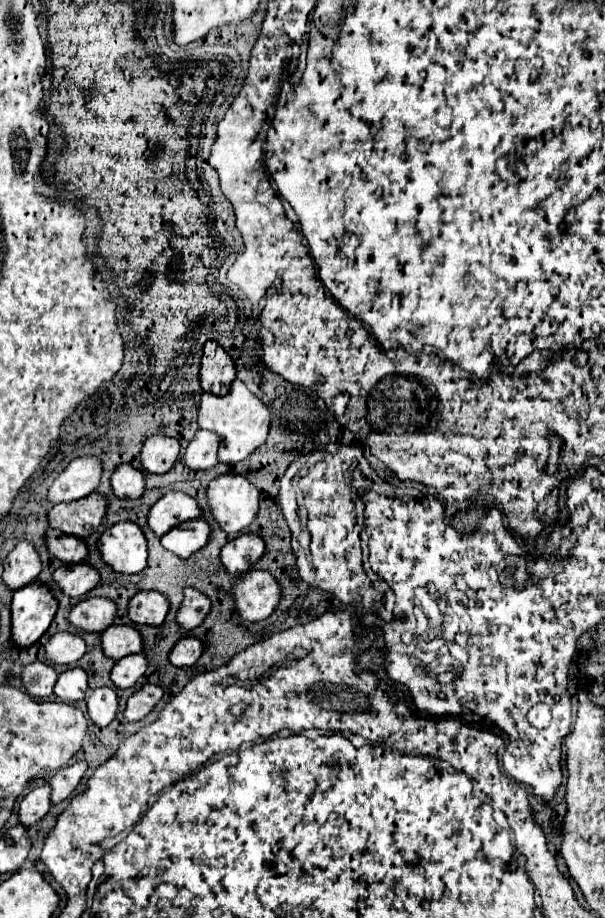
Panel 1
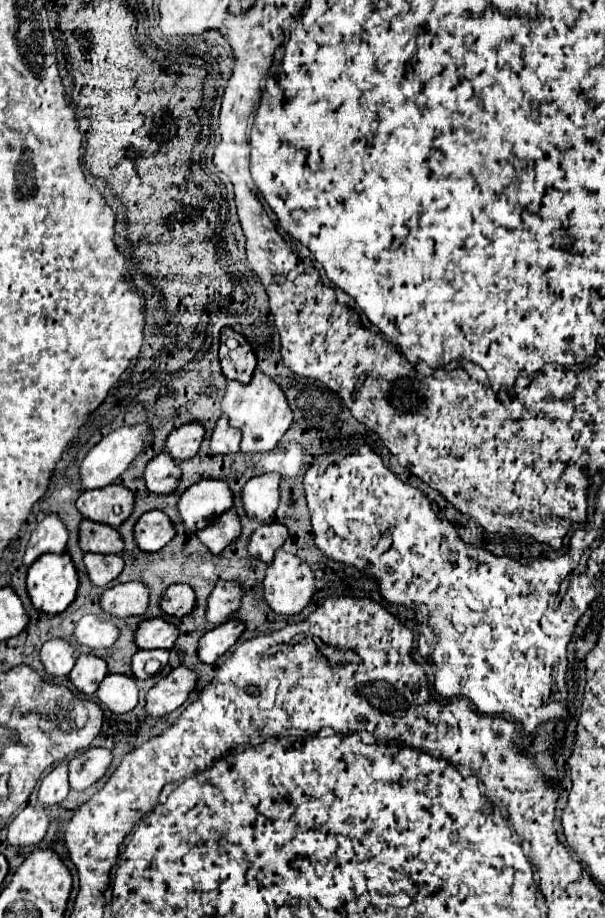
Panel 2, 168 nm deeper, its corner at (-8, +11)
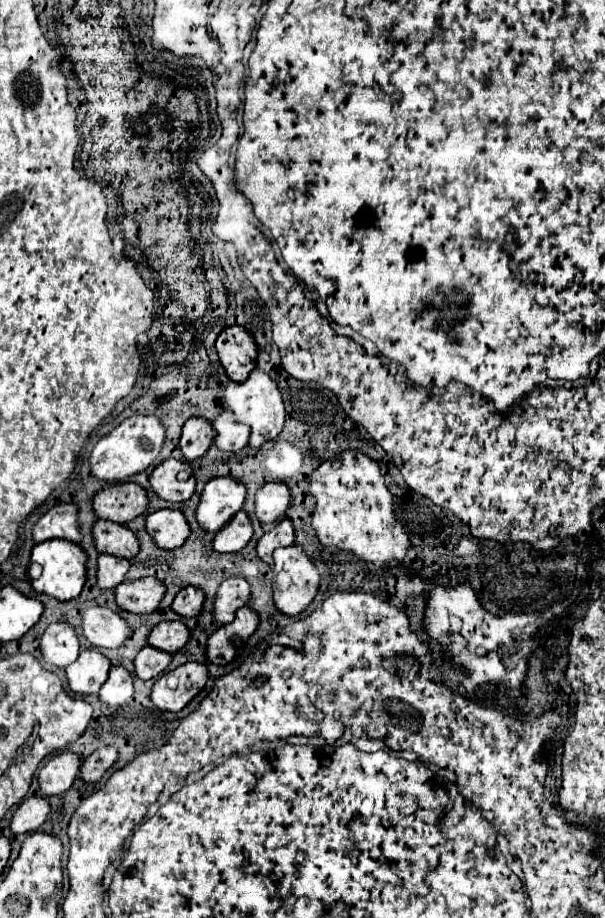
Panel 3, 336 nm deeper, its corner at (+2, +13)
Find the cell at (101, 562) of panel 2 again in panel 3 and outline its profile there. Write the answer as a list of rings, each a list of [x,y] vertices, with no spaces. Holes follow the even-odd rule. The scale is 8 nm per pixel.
[[[101,554],[99,556],[99,568],[97,568],[97,586],[103,590],[119,586],[127,576],[129,566],[131,566],[131,562],[125,558]]]

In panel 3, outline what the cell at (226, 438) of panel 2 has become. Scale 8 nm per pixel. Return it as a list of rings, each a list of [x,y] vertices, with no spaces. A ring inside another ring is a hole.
[[[223,410],[223,414],[219,414],[217,420],[213,420],[213,426],[217,430],[215,446],[219,450],[237,452],[237,450],[241,450],[241,448],[247,446],[249,434],[251,434],[249,426],[237,422],[235,414],[231,410]]]

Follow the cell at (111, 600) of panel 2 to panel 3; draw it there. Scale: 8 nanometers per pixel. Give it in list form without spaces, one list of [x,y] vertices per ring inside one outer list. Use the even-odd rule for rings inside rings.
[[[139,578],[115,588],[117,606],[133,614],[151,614],[161,604],[167,586],[159,578]]]

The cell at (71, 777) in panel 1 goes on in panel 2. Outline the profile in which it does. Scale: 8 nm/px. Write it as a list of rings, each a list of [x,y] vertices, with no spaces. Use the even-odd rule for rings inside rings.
[[[89,748],[69,760],[69,786],[71,790],[85,790],[95,784],[111,764],[107,748]]]

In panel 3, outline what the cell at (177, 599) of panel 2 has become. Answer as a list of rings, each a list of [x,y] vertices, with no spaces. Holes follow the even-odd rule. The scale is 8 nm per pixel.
[[[187,586],[175,596],[173,610],[183,618],[195,618],[201,614],[203,602],[205,602],[205,592],[197,586]]]

